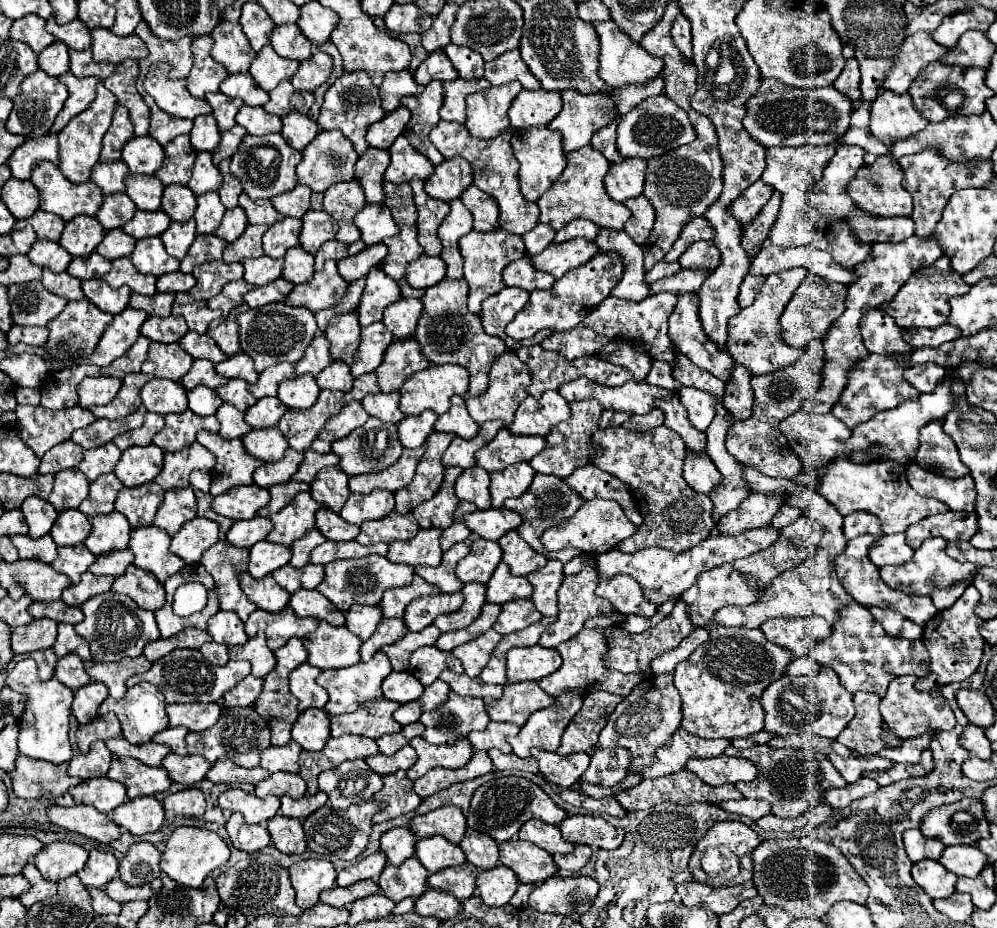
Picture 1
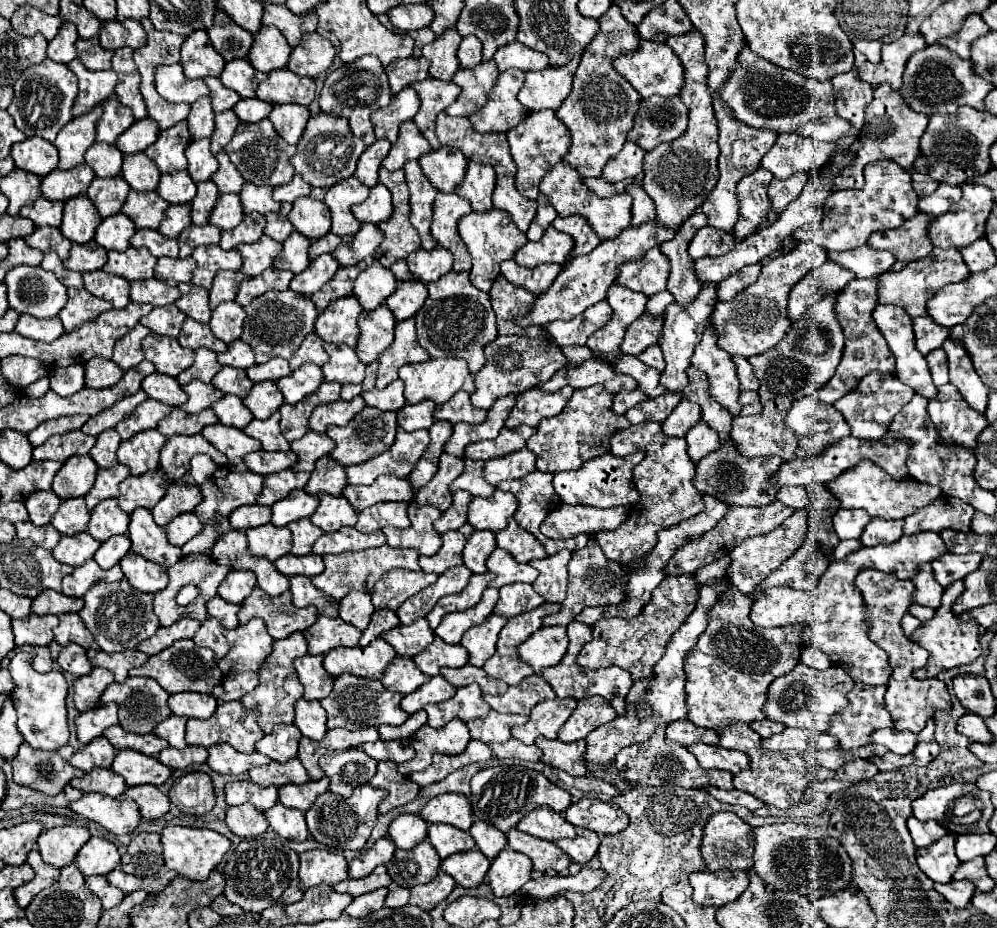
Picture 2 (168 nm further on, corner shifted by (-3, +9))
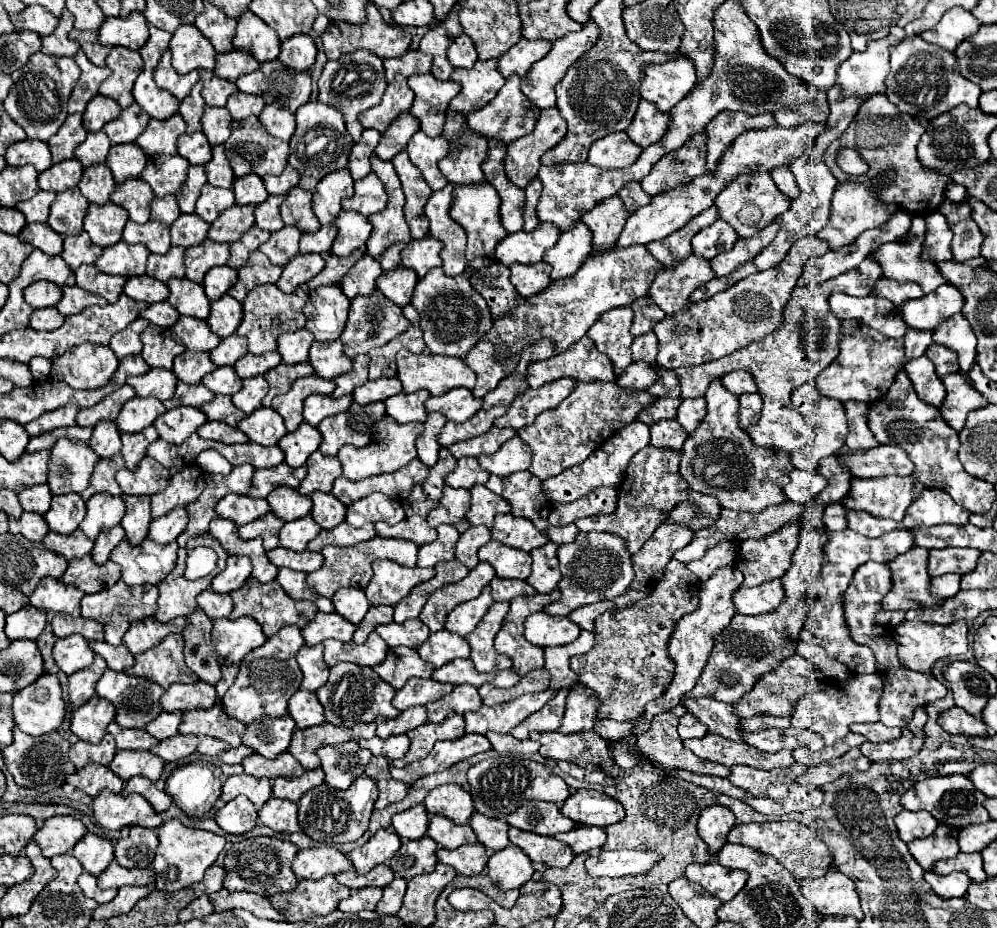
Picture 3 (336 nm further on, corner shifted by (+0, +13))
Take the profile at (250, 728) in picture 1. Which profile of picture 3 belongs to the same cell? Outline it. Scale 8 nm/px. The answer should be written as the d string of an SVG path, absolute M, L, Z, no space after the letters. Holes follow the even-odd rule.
M217 703L209 709L199 711L187 711L183 713L183 723L179 725L179 733L193 733L193 735L209 735L215 739L221 739L229 743L231 747L239 747L241 735L245 731L245 725L237 721L235 717L225 715L223 705Z

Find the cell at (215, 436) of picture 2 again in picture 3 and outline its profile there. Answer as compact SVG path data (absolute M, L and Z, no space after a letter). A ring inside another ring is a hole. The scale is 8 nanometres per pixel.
M207 421L205 425L201 425L197 429L197 435L203 437L203 439L213 439L213 441L221 441L221 443L227 443L227 445L233 445L233 443L247 443L247 435L243 435L239 429L235 427L229 427L227 423L221 423L221 421Z

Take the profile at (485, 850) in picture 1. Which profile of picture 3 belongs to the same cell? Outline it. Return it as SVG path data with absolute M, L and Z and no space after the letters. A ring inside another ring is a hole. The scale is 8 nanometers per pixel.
M473 813L469 825L473 827L477 839L487 847L489 853L495 853L509 845L509 839L507 839L509 825L507 823L503 823L499 819L489 819L481 813Z

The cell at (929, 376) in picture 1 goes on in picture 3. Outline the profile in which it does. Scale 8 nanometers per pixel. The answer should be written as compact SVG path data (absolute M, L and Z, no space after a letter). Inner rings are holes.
M933 343L933 345L927 349L925 355L933 361L939 377L945 377L945 375L949 375L949 373L957 373L957 371L959 371L957 355L955 355L951 349L947 349L947 347L939 345L939 343Z

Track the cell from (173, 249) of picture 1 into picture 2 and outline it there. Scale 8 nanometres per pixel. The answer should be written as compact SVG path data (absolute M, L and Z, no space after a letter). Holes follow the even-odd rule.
M182 203L182 205L170 205L166 209L166 217L162 219L158 231L166 237L178 237L182 229L186 229L192 221L190 221L190 203Z

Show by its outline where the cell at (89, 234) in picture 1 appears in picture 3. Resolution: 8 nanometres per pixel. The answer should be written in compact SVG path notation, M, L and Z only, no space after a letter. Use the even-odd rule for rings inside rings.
M77 187L61 191L57 193L55 203L51 205L47 223L63 237L79 235L83 233L83 221L87 217L87 209L89 209L89 201L81 195Z

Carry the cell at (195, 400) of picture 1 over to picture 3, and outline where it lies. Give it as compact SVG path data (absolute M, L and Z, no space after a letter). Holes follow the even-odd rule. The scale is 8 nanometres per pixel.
M177 383L177 391L175 395L165 401L163 405L167 409L175 409L175 407L181 407L181 405L189 405L189 407L201 407L203 403L211 401L215 397L213 391L209 391L207 387L203 387L201 383L199 385L187 385L187 383Z

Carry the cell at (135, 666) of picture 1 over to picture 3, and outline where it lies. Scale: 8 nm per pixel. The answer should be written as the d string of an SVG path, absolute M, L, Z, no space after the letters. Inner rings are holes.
M89 641L89 647L93 649L93 653L97 653L97 655L101 655L105 661L107 661L107 665L109 665L109 669L113 669L113 671L125 671L127 667L125 665L129 665L129 667L133 667L135 665L135 657L127 651L127 647L123 647L123 645L117 645L117 647L113 647L113 645L109 645L109 643L99 643L99 641Z

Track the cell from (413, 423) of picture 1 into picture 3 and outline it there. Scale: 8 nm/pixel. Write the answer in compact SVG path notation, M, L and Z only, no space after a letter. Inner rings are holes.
M417 391L417 393L399 393L395 397L389 397L385 401L387 415L397 419L399 423L423 423L427 419L425 411L425 401L431 395L427 391Z

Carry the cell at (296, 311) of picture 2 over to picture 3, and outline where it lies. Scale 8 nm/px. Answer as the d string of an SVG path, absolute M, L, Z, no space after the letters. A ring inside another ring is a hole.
M259 285L251 289L243 299L243 323L237 329L237 333L249 341L249 353L261 355L267 351L277 351L279 335L303 329L307 323L307 315L303 313L307 301L307 287L297 287L293 293L283 293L277 285Z

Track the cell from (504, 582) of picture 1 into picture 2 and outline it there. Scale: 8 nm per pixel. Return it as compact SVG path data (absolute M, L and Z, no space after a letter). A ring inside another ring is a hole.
M494 549L486 561L486 567L490 569L490 573L494 573L494 579L490 585L496 589L516 583L516 581L534 583L534 579L536 579L534 567L514 561L514 557L504 549Z

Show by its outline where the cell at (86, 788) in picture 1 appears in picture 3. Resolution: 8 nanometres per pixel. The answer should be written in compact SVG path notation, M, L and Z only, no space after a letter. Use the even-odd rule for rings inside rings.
M89 763L73 775L67 775L67 783L75 789L85 791L91 797L95 797L101 789L111 789L113 793L119 793L123 787L123 781L109 767L99 763Z

